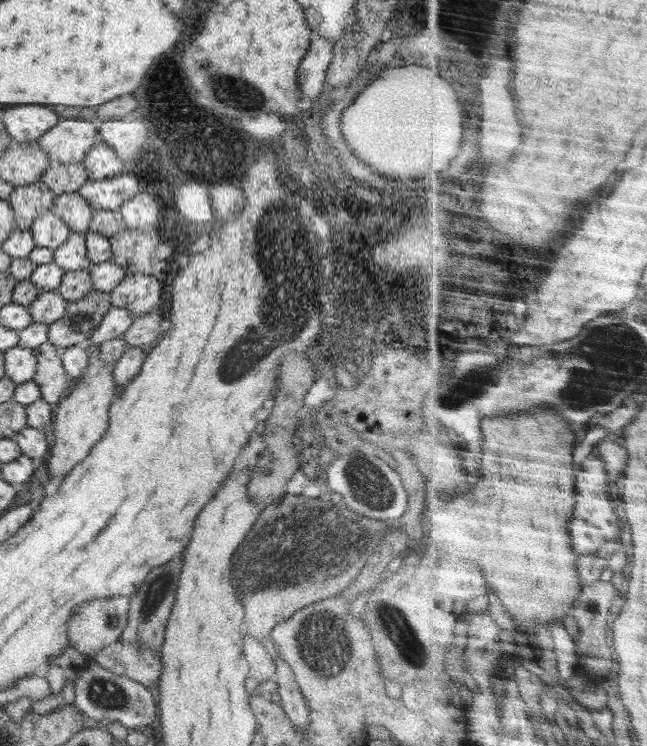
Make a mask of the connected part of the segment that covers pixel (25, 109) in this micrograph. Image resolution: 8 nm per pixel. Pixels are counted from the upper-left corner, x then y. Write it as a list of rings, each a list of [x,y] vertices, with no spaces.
[[[38,104],[10,108],[2,118],[7,133],[18,144],[36,141],[59,121],[52,107]]]

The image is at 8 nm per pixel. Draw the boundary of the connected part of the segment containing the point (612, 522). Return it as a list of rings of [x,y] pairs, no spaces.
[[[592,454],[576,470],[575,487],[578,492],[576,497],[578,512],[574,511],[572,537],[574,550],[580,557],[594,555],[598,550],[602,550],[604,544],[620,540],[619,534],[622,532],[622,524],[616,514],[620,508],[616,508],[616,504],[614,504],[616,498],[612,494],[608,494],[608,484],[610,484],[610,478],[606,472],[606,462],[598,454]]]

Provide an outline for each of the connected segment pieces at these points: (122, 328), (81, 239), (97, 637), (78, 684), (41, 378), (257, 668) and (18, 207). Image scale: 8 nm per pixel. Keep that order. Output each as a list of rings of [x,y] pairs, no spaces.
[[[112,307],[103,316],[100,326],[92,333],[87,343],[102,344],[123,335],[136,318],[133,312],[125,308]]]
[[[70,233],[53,254],[54,263],[65,271],[88,269],[91,264],[85,247],[85,233]]]
[[[127,596],[98,597],[82,603],[67,622],[69,645],[85,656],[96,656],[106,645],[122,638],[122,632],[127,626],[129,613]]]
[[[92,662],[86,670],[80,673],[75,682],[75,697],[72,705],[92,720],[100,721],[108,718],[108,720],[121,723],[128,730],[142,730],[142,728],[146,730],[150,728],[158,715],[154,696],[149,689],[127,676],[120,676],[106,670],[97,662]]]
[[[46,341],[37,346],[34,352],[37,358],[37,369],[33,381],[40,389],[41,399],[50,404],[60,402],[67,396],[72,386],[62,366],[61,351],[51,342]]]
[[[244,633],[243,639],[243,653],[249,664],[249,673],[245,680],[246,688],[251,693],[267,690],[267,684],[274,678],[277,666],[257,638]]]
[[[41,180],[31,185],[15,187],[8,198],[14,211],[15,226],[30,230],[36,218],[51,210],[55,195]]]

